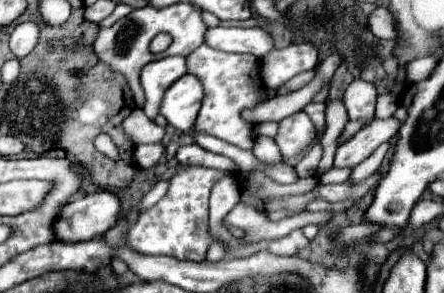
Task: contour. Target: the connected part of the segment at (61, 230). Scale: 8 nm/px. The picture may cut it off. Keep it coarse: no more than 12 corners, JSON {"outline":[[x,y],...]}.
{"outline":[[86,194],[62,208],[56,234],[84,242],[114,228],[120,196]]}

